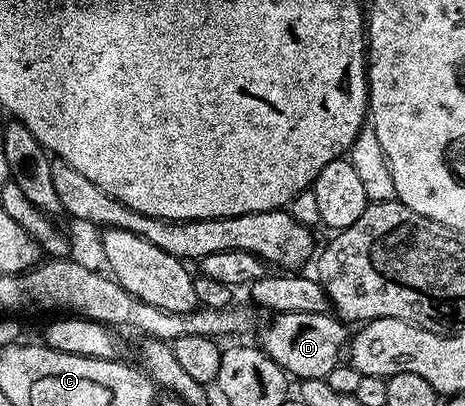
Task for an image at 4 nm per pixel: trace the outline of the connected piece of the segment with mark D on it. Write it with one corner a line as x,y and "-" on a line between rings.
285,313
275,315
272,323
260,333
258,346
288,376
296,380
325,379
333,369
340,366
342,357
349,347
349,327
344,320
331,313

